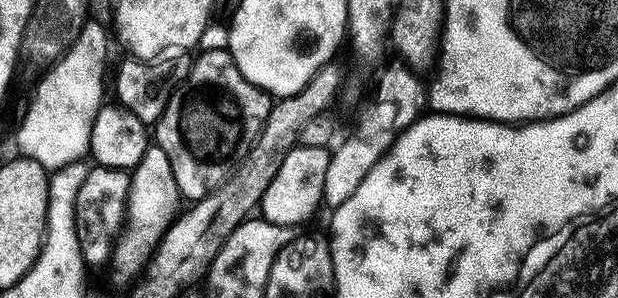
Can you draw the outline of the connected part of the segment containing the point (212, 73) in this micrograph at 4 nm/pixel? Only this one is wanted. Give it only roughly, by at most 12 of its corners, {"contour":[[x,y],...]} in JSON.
{"contour":[[227,49],[154,123],[185,199],[228,181],[272,104]]}

